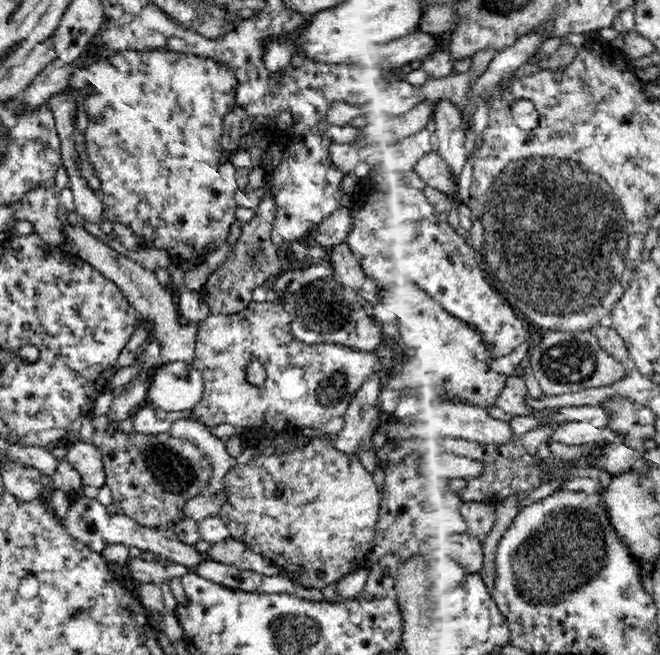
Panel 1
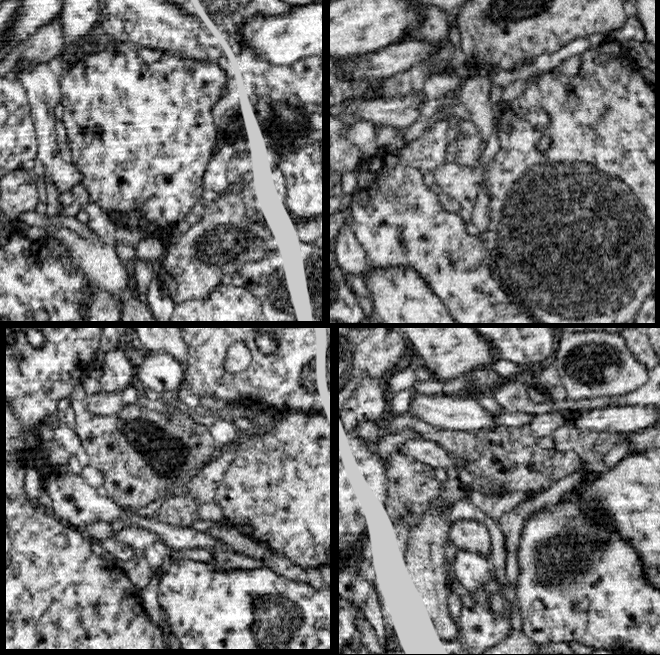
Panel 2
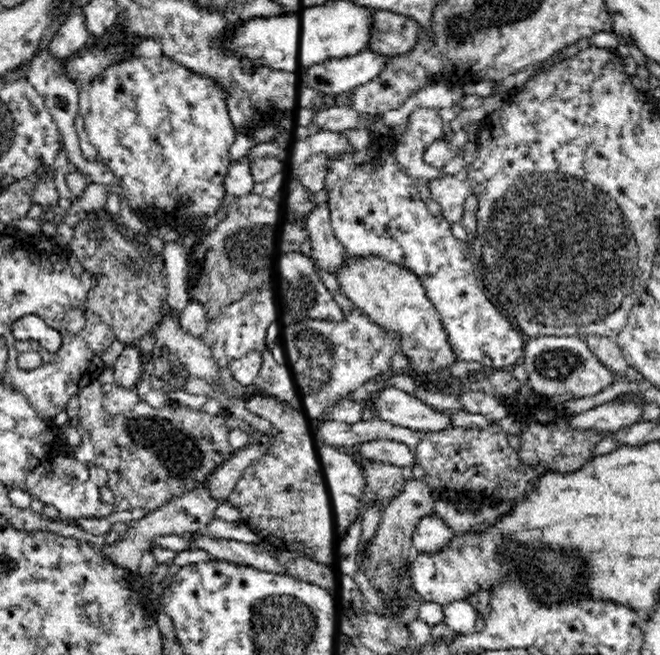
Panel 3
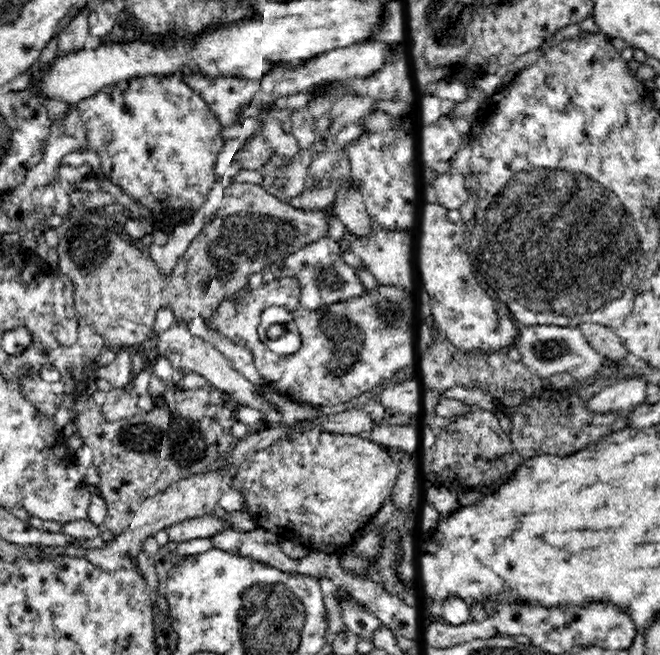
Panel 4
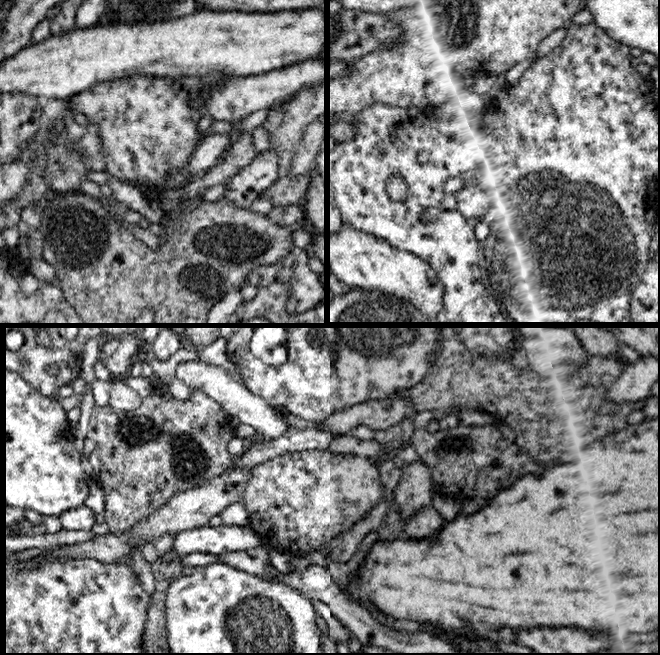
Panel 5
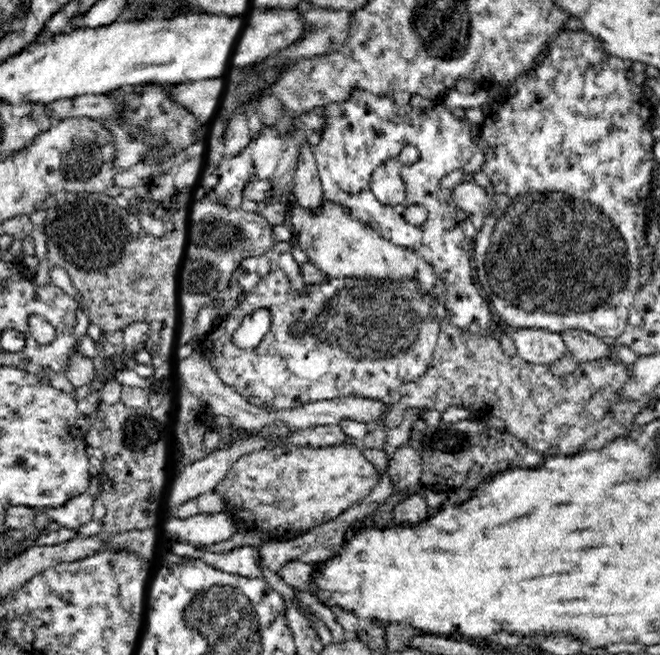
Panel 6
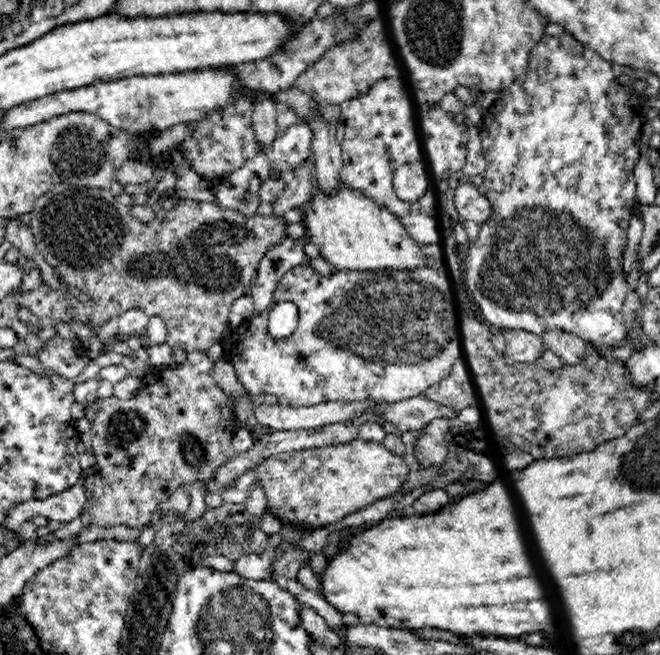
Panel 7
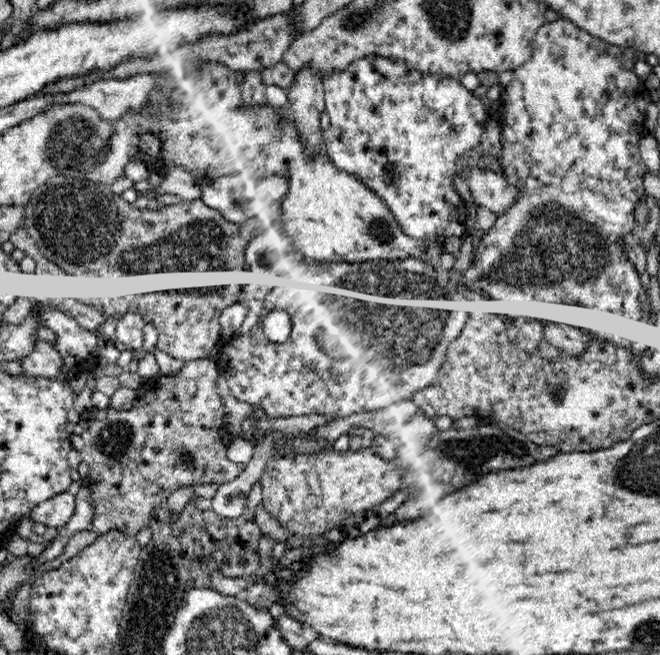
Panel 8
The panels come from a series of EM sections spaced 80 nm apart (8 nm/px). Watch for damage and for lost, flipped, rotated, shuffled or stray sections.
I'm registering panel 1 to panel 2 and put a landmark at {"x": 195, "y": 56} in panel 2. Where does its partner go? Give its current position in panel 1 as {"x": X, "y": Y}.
{"x": 197, "y": 61}

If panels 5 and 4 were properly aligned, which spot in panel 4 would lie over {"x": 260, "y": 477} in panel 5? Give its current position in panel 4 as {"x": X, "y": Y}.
{"x": 263, "y": 462}

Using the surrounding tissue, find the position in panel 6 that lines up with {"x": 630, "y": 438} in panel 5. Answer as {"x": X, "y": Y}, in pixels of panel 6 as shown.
{"x": 630, "y": 446}

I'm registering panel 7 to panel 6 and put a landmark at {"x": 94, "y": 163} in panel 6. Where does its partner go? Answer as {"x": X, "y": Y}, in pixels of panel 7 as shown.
{"x": 89, "y": 159}

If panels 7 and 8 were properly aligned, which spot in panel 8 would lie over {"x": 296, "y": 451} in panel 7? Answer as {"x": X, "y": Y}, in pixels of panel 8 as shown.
{"x": 289, "y": 462}

